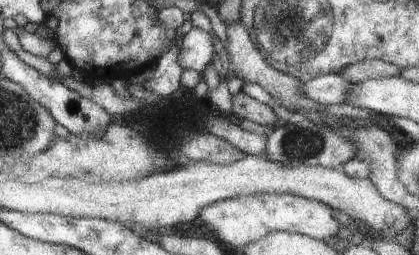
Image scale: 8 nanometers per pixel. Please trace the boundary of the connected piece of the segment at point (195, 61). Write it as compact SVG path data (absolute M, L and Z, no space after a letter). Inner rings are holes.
M192 27L184 35L181 45L177 54L177 65L181 69L194 69L201 73L205 65L210 62L211 53L213 53L209 33Z

